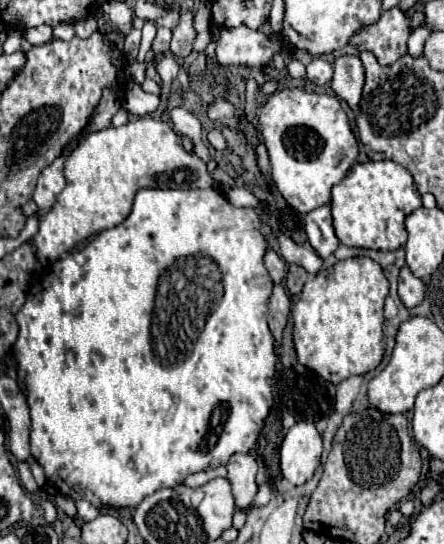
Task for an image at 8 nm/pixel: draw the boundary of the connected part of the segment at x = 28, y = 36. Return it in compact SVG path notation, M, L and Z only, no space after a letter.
M38 25L38 27L32 27L28 31L24 31L24 39L30 43L30 45L42 45L42 43L48 43L52 39L52 27L50 25Z

